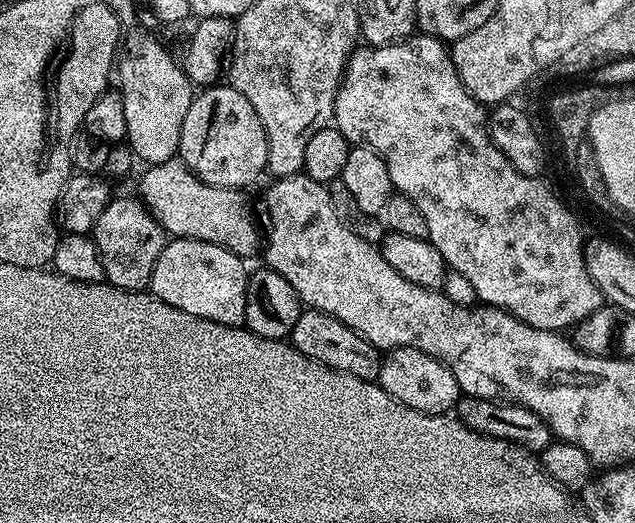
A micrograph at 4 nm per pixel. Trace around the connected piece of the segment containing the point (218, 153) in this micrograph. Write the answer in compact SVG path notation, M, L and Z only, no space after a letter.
M207 86L194 97L181 126L178 155L187 163L187 167L199 179L213 186L222 188L250 189L250 184L267 172L267 135L265 126L261 126L261 118L257 118L257 110L249 106L249 101L230 86Z

